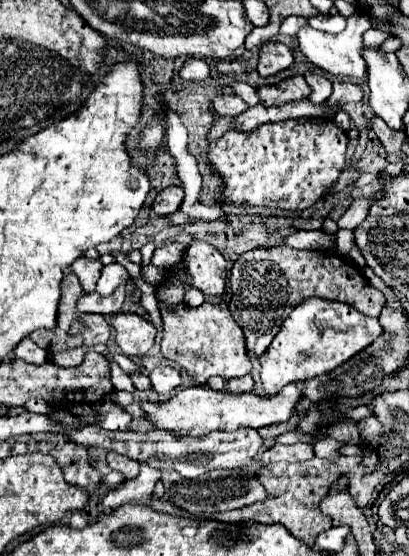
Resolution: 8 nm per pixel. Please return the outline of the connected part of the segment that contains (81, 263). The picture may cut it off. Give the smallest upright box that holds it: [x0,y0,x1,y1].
[71,258,103,294]

